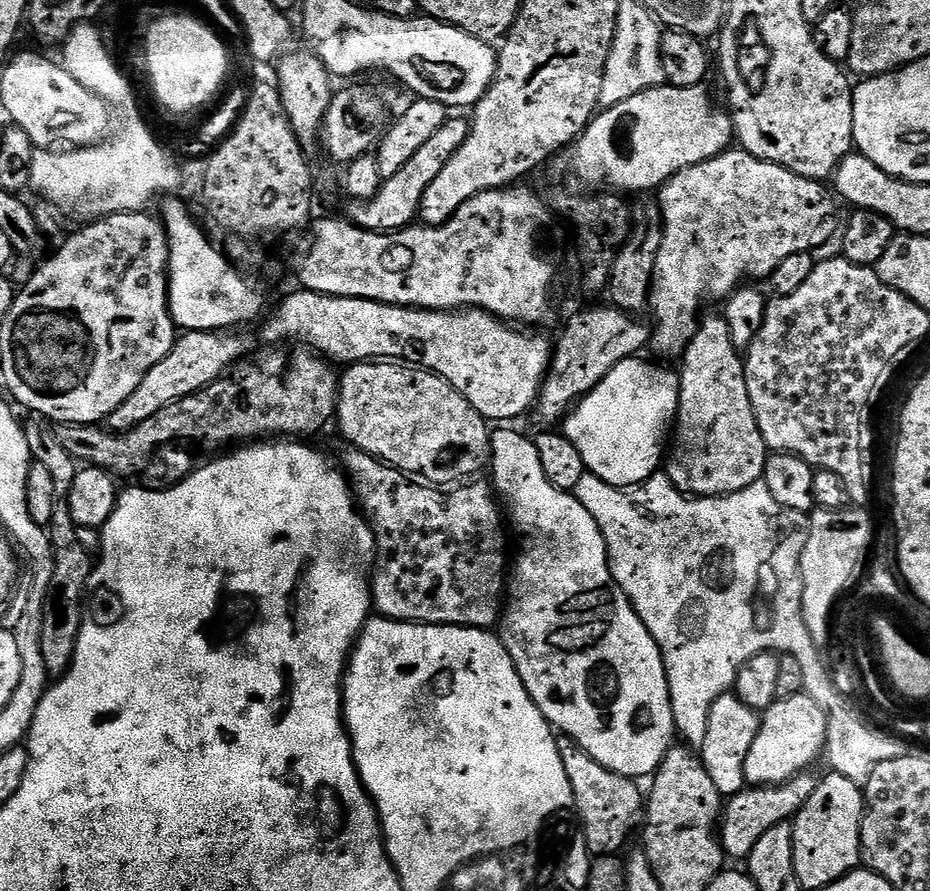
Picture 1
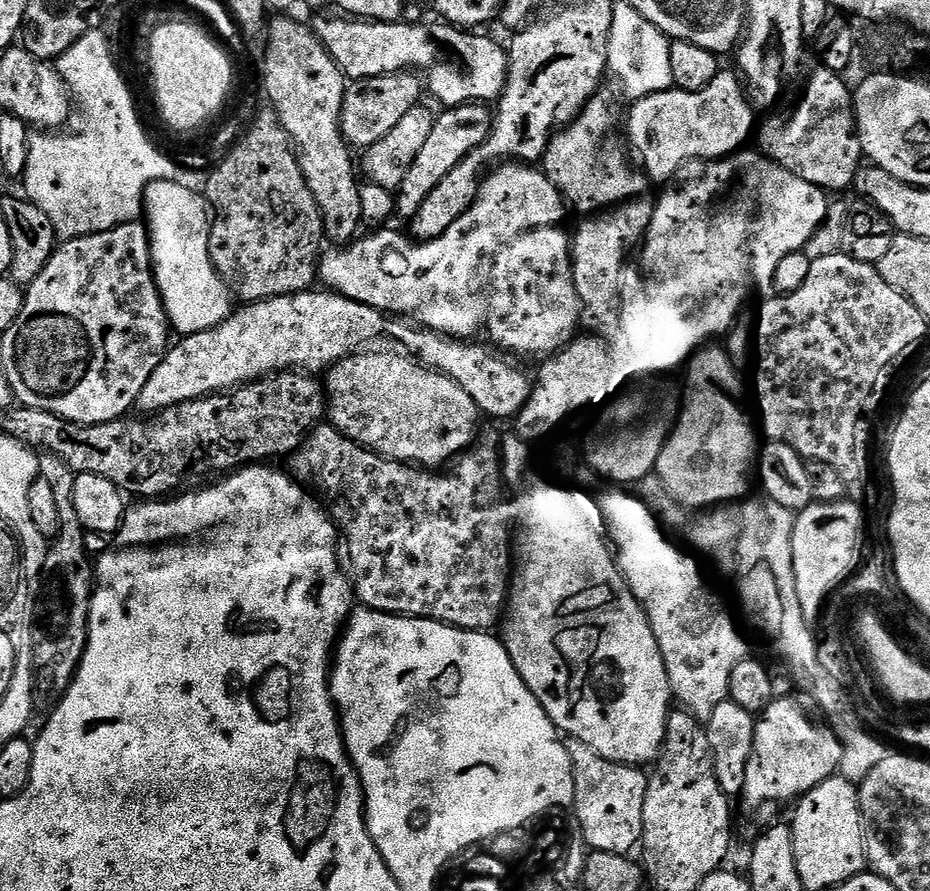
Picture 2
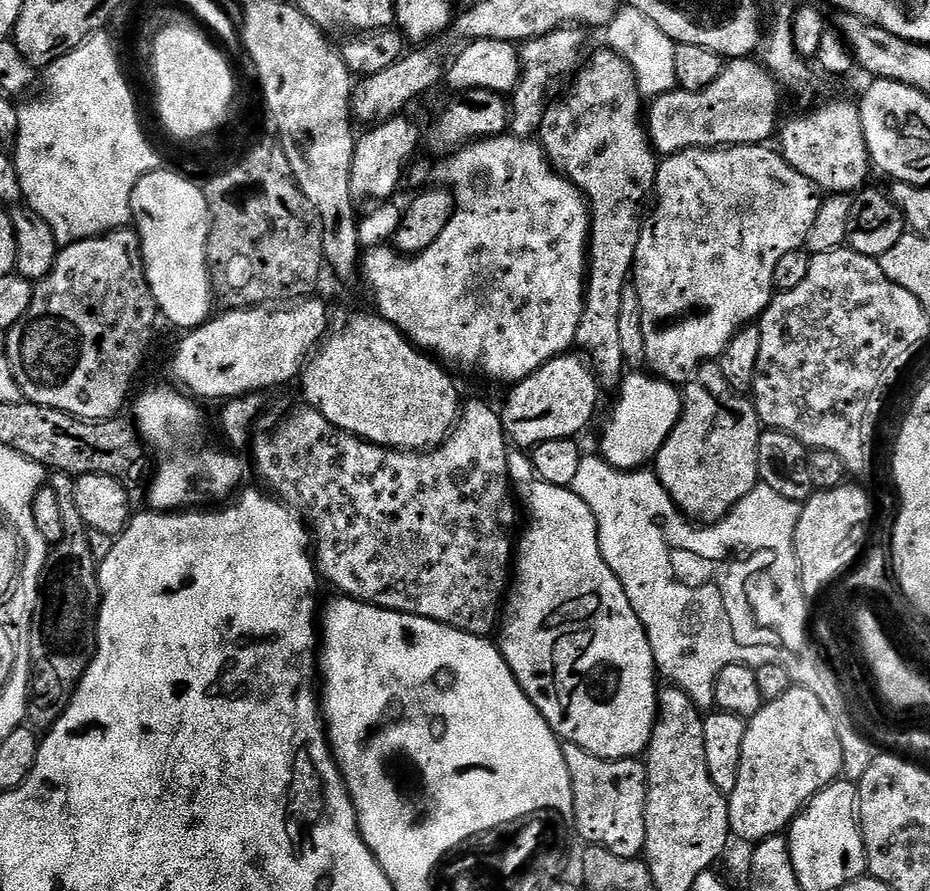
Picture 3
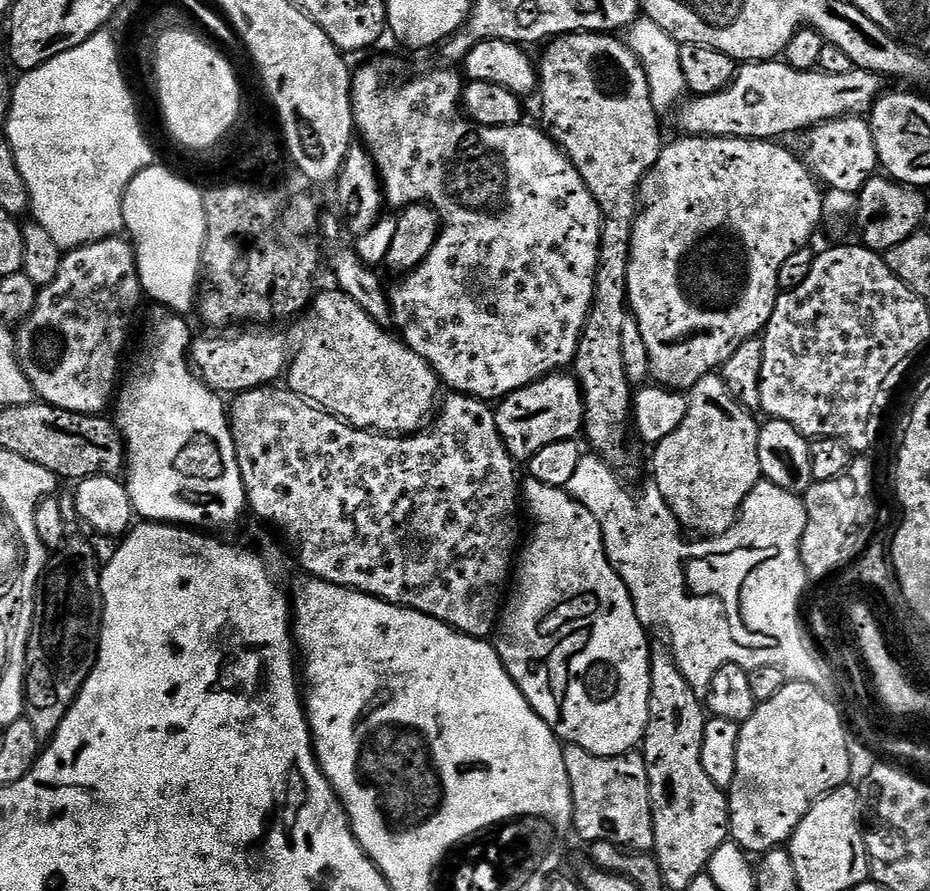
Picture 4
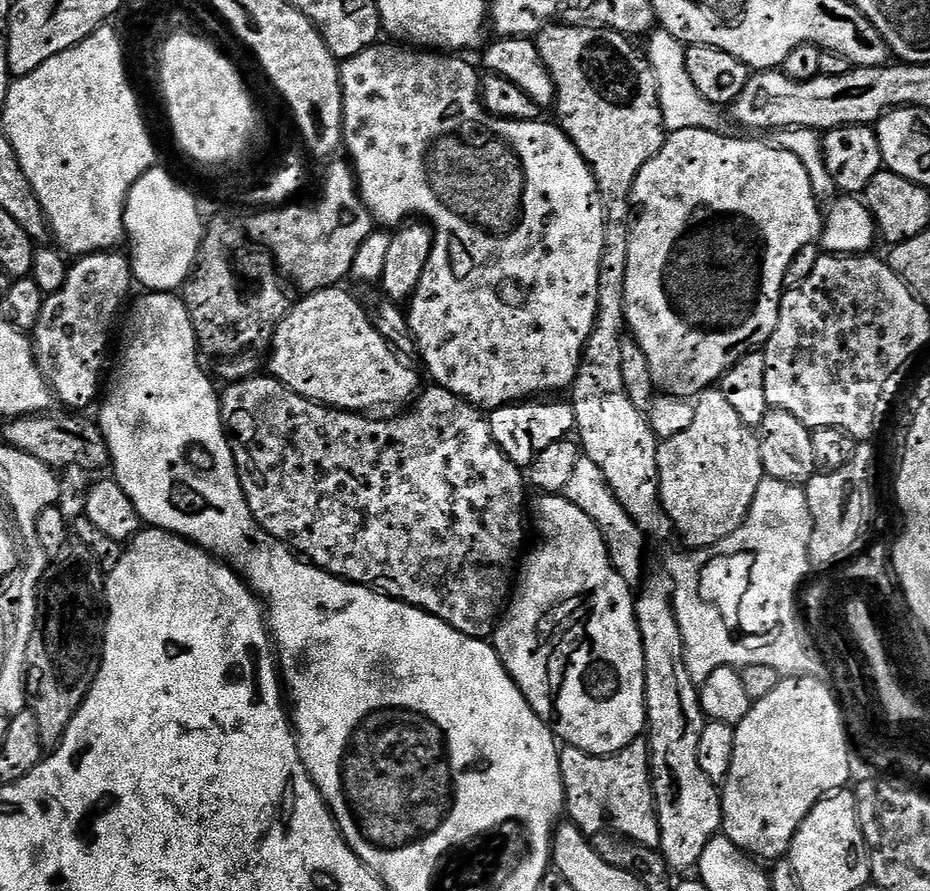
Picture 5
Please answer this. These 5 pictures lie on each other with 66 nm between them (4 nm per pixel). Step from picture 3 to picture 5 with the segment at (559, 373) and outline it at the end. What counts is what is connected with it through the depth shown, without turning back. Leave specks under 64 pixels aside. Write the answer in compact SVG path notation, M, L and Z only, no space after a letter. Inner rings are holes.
M533 398L515 404L507 404L504 408L493 408L488 416L488 421L490 422L490 434L494 434L494 442L498 442L502 454L506 454L506 458L510 458L510 462L517 464L521 470L527 469L528 464L534 462L534 458L538 458L538 454L542 454L542 450L546 450L554 442L569 439L576 431L576 419L571 403L564 401L563 404L560 398Z

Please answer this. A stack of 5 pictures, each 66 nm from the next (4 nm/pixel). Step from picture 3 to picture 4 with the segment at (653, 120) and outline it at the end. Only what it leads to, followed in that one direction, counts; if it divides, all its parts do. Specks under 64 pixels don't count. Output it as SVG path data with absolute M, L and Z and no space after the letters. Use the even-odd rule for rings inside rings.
M779 59L748 62L718 94L689 99L679 109L676 124L685 136L775 141L784 138L780 136L787 132L803 133L817 124L840 120L843 116L867 117L885 91L884 84L877 72L858 67L846 74L826 74L819 70L799 72Z

